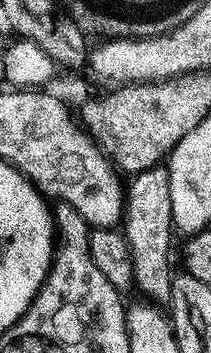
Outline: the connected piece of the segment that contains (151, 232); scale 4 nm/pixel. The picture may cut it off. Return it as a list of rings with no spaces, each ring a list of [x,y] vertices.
[[[158,164],[140,170],[128,179],[123,233],[133,265],[133,284],[138,291],[141,289],[140,297],[154,304],[168,303],[172,296],[172,280],[175,275],[174,268],[169,267],[175,227],[171,212],[171,180],[164,165]]]

